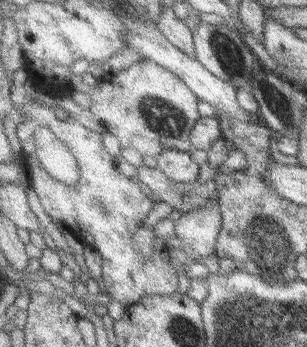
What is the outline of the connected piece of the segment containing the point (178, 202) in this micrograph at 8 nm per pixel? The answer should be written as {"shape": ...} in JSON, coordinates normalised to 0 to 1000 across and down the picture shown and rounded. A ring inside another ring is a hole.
{"shape":[[[476,476],[446,484],[443,516],[463,527],[495,573],[515,568],[596,617],[710,576],[717,553],[697,507],[664,527],[580,527],[511,481]]]}

